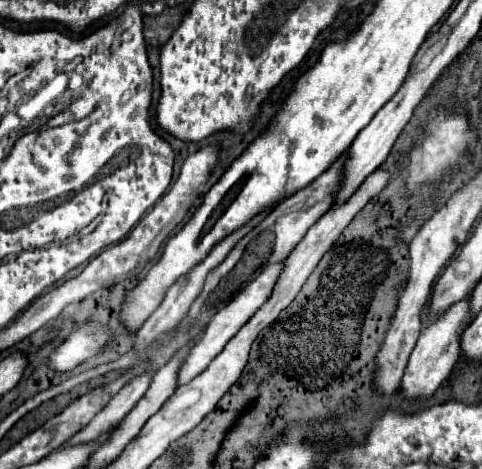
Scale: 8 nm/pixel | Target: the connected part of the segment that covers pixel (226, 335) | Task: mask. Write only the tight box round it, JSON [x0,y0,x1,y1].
[179,260,285,386]

